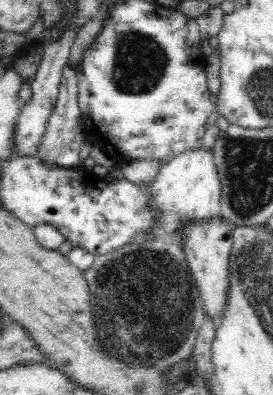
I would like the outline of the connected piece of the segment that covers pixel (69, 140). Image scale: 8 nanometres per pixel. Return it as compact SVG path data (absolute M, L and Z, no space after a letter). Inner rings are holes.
M67 63L63 69L60 80L58 100L55 102L55 106L53 106L51 116L47 118L47 128L45 128L45 134L43 134L43 138L41 138L39 150L37 150L37 154L35 154L43 166L45 163L47 163L47 166L55 163L59 168L72 168L76 167L80 162L79 151L81 150L83 140L85 140L87 136L84 134L84 128L82 127L80 119L78 77L78 71Z

